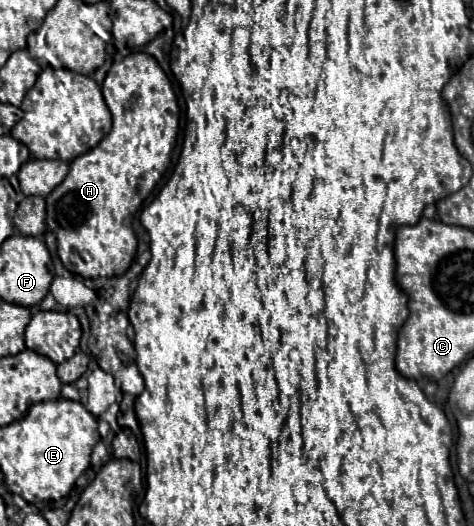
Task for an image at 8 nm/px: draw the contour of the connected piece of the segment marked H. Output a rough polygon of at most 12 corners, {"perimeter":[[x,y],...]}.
{"perimeter":[[154,56],[114,64],[112,130],[46,196],[66,270],[122,276],[126,220],[166,172],[179,106]]}

